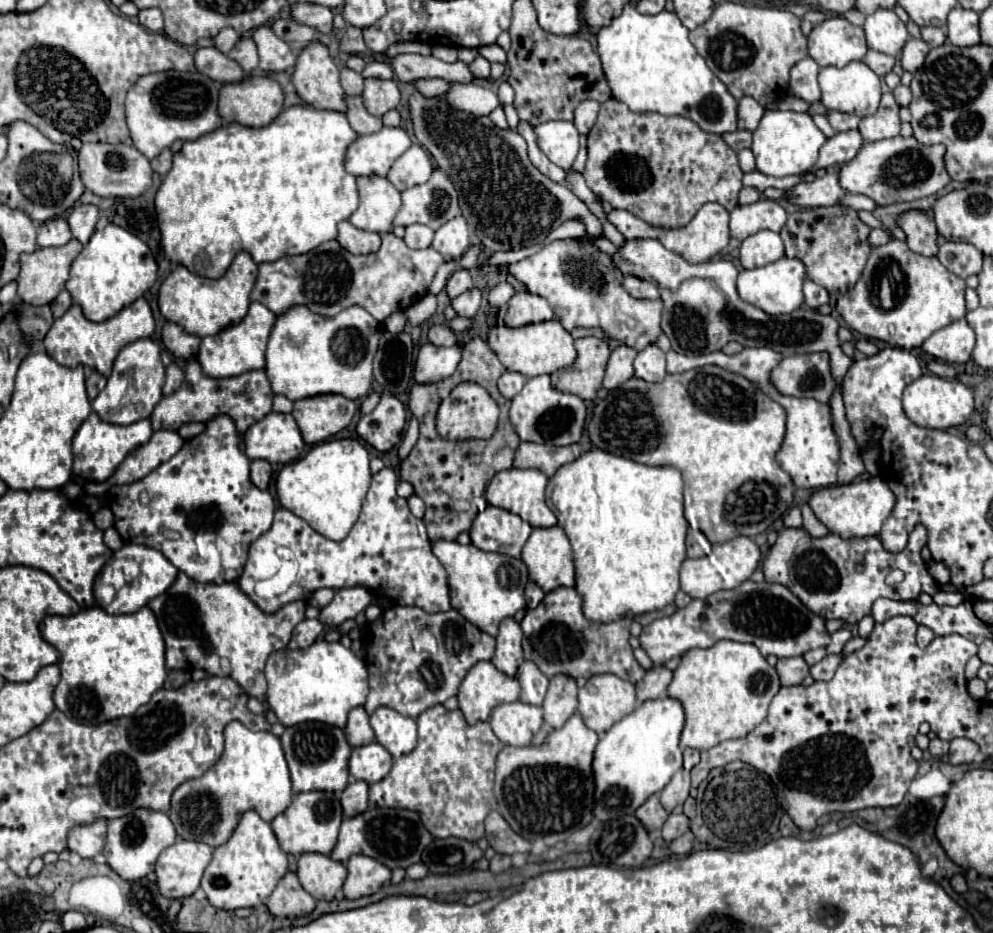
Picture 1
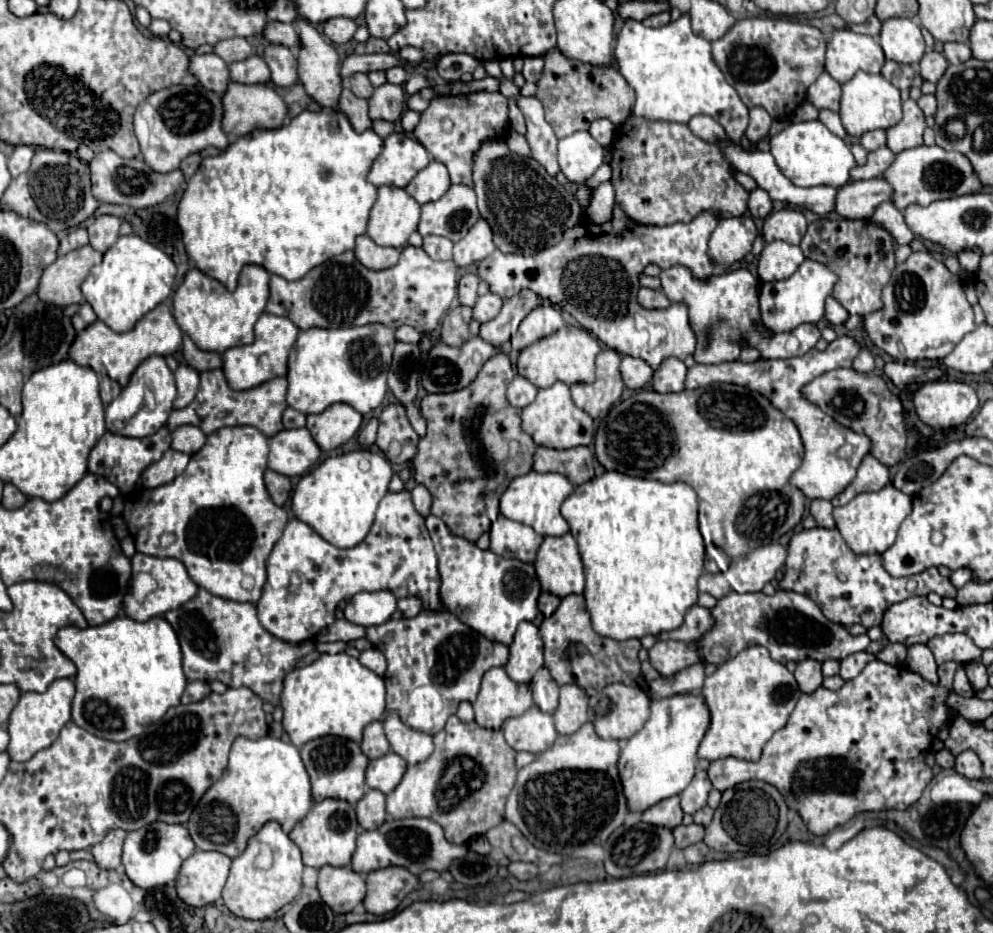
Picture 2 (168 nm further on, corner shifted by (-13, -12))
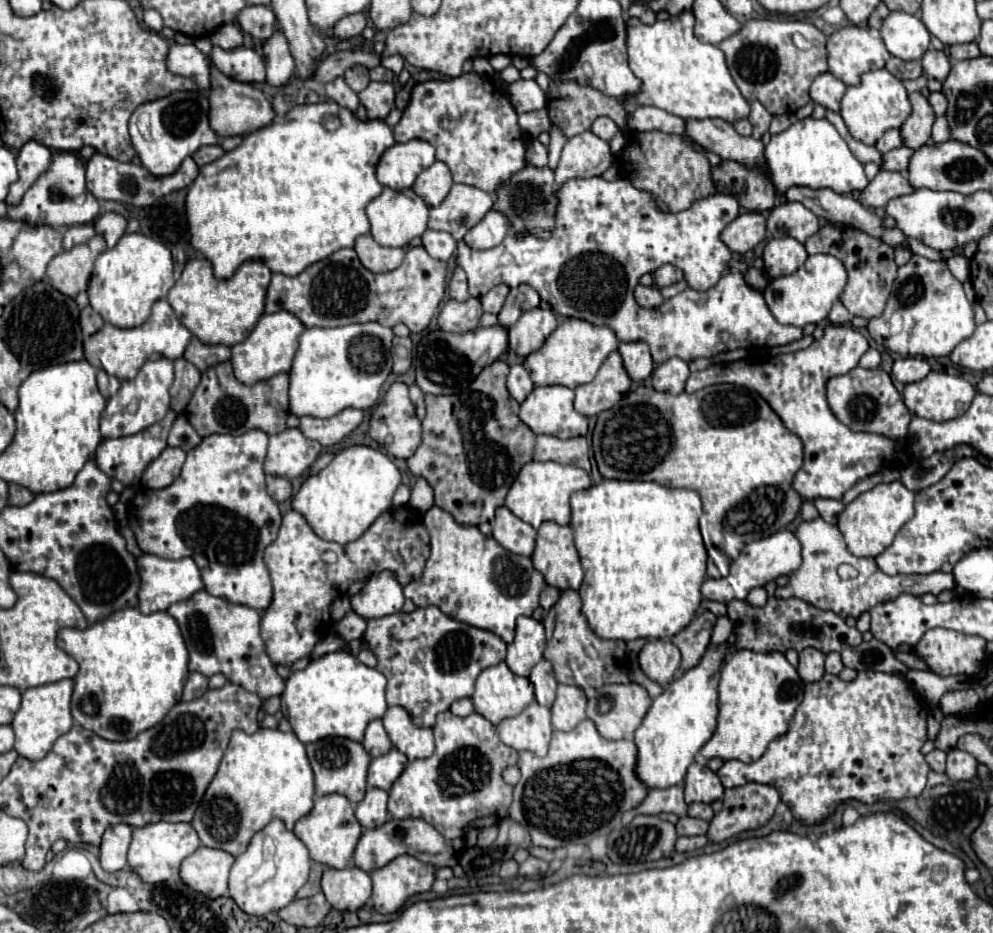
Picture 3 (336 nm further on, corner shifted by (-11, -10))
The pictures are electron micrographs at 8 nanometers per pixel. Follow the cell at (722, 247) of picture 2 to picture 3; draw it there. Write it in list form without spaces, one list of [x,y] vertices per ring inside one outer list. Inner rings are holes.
[[[744,212],[736,220],[732,220],[720,234],[720,240],[732,252],[748,252],[760,240],[768,236],[766,232],[766,218],[758,212]]]

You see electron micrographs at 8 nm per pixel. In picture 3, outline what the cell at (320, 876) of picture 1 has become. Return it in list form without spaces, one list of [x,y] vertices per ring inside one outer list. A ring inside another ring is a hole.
[[[324,868],[322,874],[322,892],[332,908],[344,912],[356,912],[372,892],[372,882],[368,872],[362,872],[360,868]]]

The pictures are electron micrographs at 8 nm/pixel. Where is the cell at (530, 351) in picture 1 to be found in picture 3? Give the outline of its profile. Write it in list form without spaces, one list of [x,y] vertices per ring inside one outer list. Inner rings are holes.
[[[566,318],[542,344],[540,350],[532,352],[524,360],[524,368],[528,370],[532,382],[536,386],[562,384],[568,388],[576,388],[580,384],[588,384],[594,380],[604,358],[618,348],[618,338],[606,326],[594,326],[586,320]]]

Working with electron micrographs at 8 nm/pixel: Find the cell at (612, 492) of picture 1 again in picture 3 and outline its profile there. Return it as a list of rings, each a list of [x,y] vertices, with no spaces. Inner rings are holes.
[[[602,480],[600,484],[594,484],[586,490],[574,492],[570,498],[570,506],[572,506],[572,520],[570,520],[570,528],[574,530],[574,542],[576,542],[576,550],[580,554],[580,562],[584,568],[584,582],[580,586],[580,598],[582,598],[582,612],[588,618],[590,628],[596,632],[596,636],[600,638],[608,638],[608,640],[636,640],[636,638],[670,638],[674,634],[678,634],[684,626],[690,624],[690,620],[696,616],[702,594],[700,594],[700,584],[706,578],[706,550],[702,544],[702,536],[698,530],[698,518],[702,514],[702,504],[700,504],[700,496],[694,490],[686,490],[686,488],[666,488],[660,486],[658,482],[642,482],[642,480]]]

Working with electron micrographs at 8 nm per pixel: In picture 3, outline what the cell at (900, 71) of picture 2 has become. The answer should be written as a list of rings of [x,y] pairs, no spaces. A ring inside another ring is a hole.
[[[890,58],[886,62],[886,70],[896,76],[898,80],[914,80],[918,76],[922,76],[922,66],[920,66],[920,60],[914,60],[914,62],[904,62],[900,58]]]

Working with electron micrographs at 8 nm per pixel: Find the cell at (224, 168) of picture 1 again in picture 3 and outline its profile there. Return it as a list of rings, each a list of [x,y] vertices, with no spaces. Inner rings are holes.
[[[332,100],[296,106],[286,114],[284,122],[246,134],[238,148],[200,168],[186,196],[190,244],[210,260],[214,276],[220,280],[230,278],[248,260],[260,260],[272,272],[296,276],[336,250],[354,246],[354,240],[370,230],[364,208],[382,192],[374,168],[382,152],[392,144],[394,136],[386,122],[362,122]],[[334,120],[340,124],[336,130],[332,128]]]

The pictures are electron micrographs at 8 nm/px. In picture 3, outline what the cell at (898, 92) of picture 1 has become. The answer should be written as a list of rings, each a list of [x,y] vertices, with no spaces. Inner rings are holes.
[[[930,92],[928,102],[934,108],[936,116],[944,116],[944,112],[946,112],[946,96],[942,96],[942,92]]]

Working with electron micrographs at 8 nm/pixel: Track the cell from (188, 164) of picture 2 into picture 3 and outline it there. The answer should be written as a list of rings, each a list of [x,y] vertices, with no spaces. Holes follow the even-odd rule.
[[[214,144],[214,146],[202,146],[198,152],[194,152],[194,154],[192,154],[192,158],[194,158],[194,162],[202,168],[202,166],[210,164],[212,160],[220,158],[222,154],[224,154],[224,150],[222,150],[218,144]]]

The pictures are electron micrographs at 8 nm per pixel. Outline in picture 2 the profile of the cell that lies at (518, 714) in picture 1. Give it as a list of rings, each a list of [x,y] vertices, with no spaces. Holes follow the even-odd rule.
[[[532,704],[528,712],[516,714],[506,722],[502,722],[498,730],[502,732],[504,742],[508,742],[516,752],[520,752],[516,756],[516,780],[520,768],[524,768],[534,760],[532,754],[548,750],[558,736],[572,736],[572,734],[558,734],[552,714],[544,714],[536,704]]]

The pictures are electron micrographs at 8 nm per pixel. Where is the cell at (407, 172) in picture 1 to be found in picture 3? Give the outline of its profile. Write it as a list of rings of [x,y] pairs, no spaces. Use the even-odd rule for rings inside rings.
[[[434,162],[430,168],[426,168],[416,182],[412,184],[412,190],[428,204],[428,206],[438,206],[450,192],[452,188],[452,176],[446,164]]]

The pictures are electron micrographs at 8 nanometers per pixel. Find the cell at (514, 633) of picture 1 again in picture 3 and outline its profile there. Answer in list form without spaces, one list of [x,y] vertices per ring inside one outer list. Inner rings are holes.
[[[520,616],[516,624],[516,638],[512,644],[508,644],[506,664],[510,672],[514,672],[516,676],[528,676],[532,666],[542,660],[544,646],[546,636],[542,622],[528,616]]]

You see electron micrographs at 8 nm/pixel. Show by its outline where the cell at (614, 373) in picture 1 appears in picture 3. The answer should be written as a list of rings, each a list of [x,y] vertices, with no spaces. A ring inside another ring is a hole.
[[[620,342],[618,352],[622,356],[622,362],[624,362],[624,368],[626,368],[628,376],[634,382],[640,382],[640,380],[644,380],[652,374],[654,362],[652,362],[650,350],[644,342],[628,342],[628,344]]]

